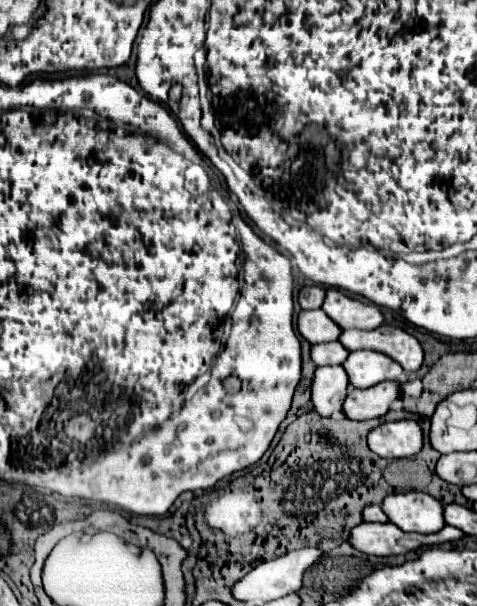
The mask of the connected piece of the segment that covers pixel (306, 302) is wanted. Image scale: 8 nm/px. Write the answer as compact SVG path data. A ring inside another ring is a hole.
M303 286L299 290L299 304L303 310L315 310L323 306L323 298L325 298L325 288L323 286Z

